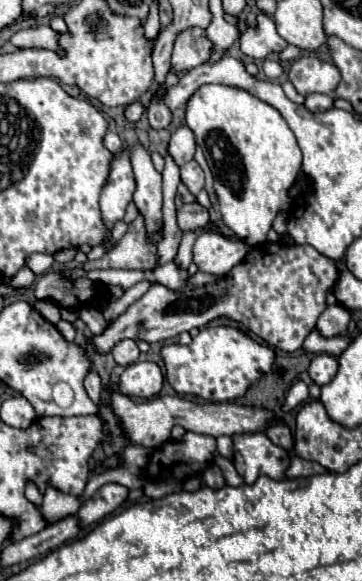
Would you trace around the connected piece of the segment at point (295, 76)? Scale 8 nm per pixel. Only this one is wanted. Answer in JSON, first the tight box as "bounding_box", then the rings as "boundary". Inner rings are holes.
{"bounding_box":[290,57,340,95],"boundary":[[[300,57],[290,67],[290,81],[300,95],[310,93],[334,93],[340,83],[340,71],[336,65],[320,61],[318,57]]]}

